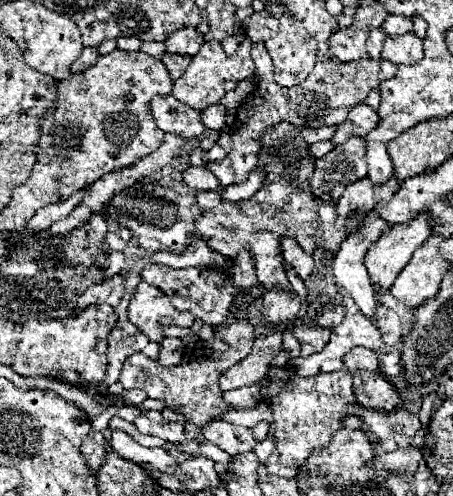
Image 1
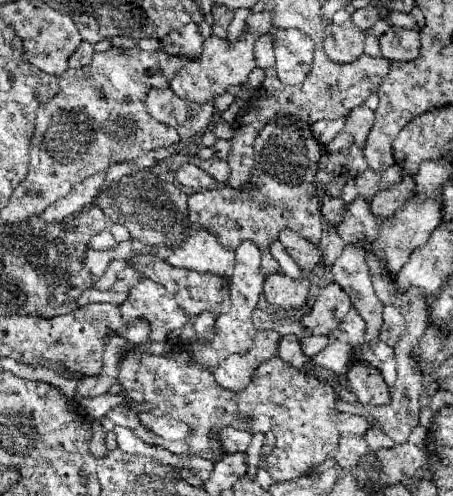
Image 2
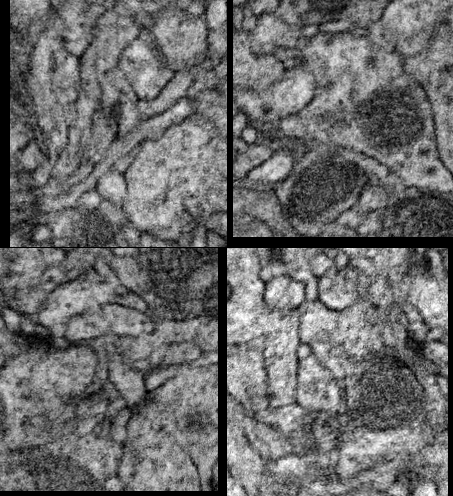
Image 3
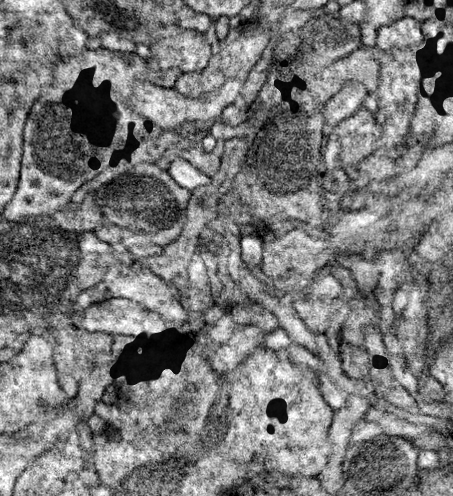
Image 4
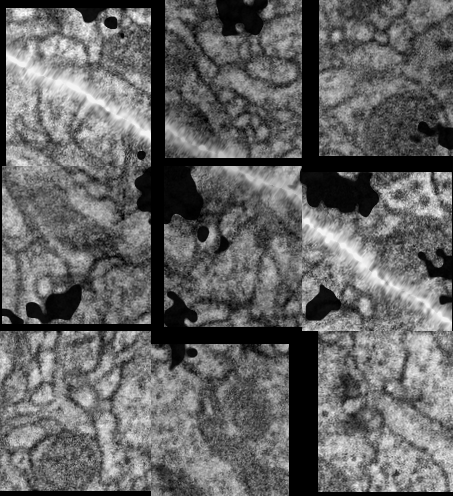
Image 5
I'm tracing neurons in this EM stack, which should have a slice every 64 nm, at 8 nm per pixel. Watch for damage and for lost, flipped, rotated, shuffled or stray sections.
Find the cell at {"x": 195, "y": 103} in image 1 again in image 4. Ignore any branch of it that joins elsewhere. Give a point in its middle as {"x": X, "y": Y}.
{"x": 239, "y": 53}

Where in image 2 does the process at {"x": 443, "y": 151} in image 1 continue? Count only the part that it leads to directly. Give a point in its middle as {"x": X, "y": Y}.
{"x": 426, "y": 137}

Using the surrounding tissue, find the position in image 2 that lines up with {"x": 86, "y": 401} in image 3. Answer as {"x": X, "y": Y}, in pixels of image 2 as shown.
{"x": 130, "y": 408}

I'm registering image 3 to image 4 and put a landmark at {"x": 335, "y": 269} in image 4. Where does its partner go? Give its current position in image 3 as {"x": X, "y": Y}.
{"x": 133, "y": 31}

